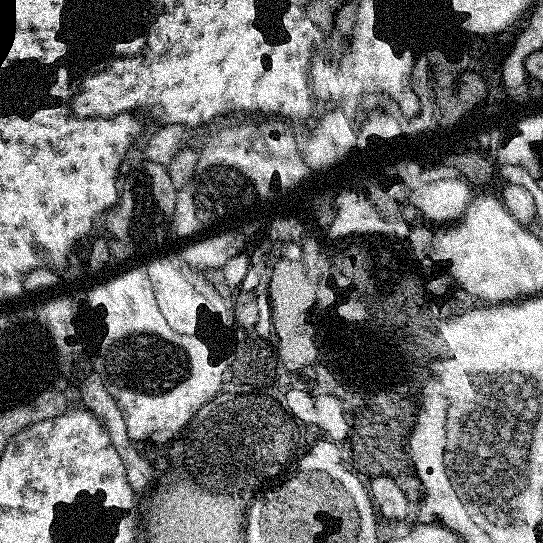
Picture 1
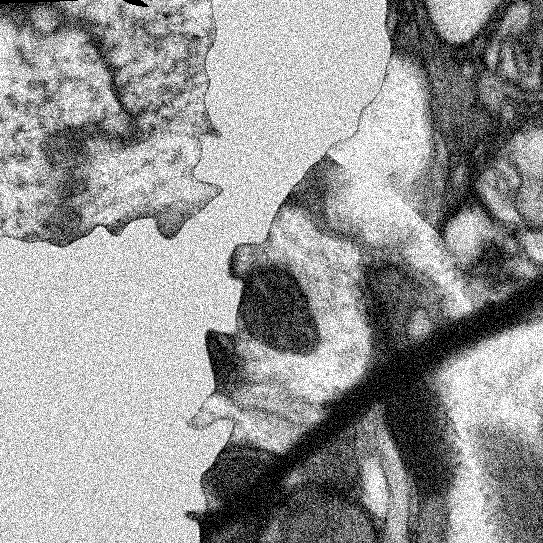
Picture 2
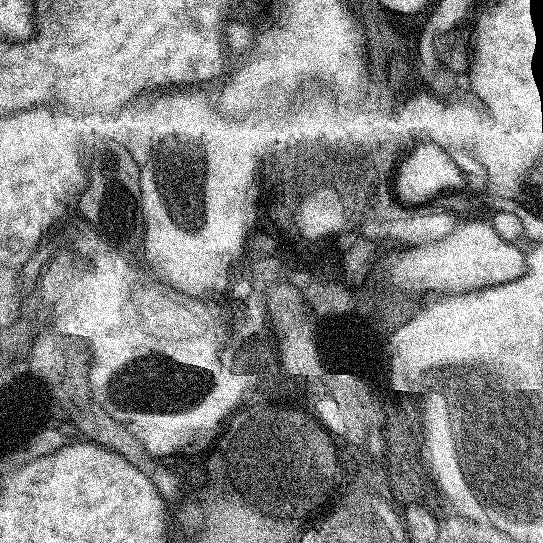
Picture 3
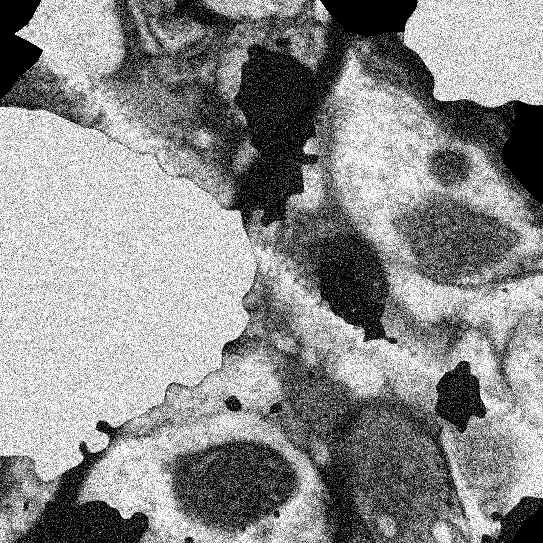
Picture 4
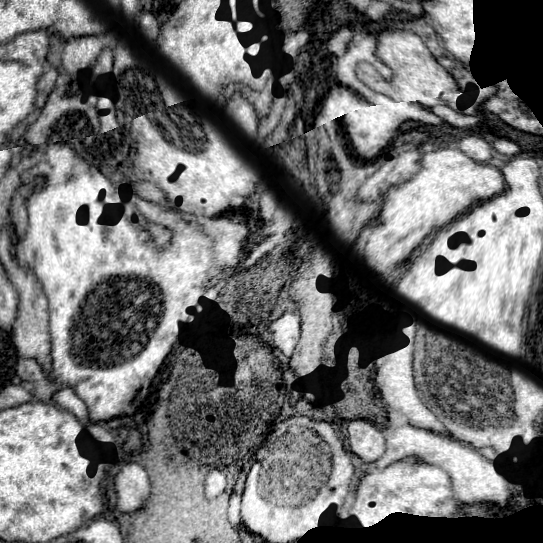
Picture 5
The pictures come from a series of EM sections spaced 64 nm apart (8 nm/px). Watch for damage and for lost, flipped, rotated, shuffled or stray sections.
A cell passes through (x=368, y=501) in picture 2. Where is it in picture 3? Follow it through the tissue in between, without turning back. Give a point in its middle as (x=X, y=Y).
(x=330, y=412)

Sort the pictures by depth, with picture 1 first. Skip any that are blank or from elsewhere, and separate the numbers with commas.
1, 3, 5, 2, 4

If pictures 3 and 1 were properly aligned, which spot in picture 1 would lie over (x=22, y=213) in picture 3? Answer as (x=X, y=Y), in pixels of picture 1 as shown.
(x=45, y=221)

